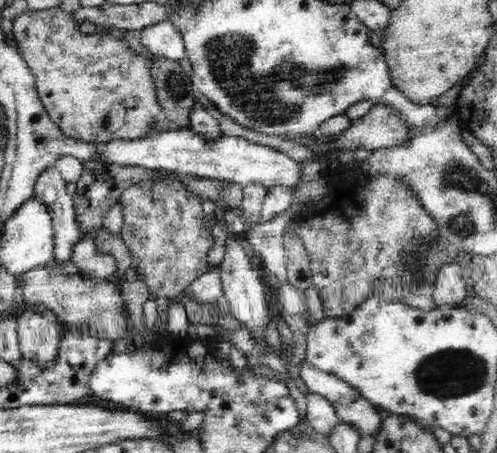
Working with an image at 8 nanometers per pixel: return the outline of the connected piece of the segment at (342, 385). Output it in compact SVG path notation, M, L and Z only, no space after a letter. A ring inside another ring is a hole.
M306 360L299 363L299 371L302 380L309 388L309 391L314 394L319 394L329 400L333 404L334 411L337 412L337 417L341 423L345 423L346 427L351 427L357 431L358 435L368 436L379 433L383 418L376 409L376 406L369 403L354 387L346 384L345 381L337 379L337 376L331 376L325 372L319 372L313 368Z

